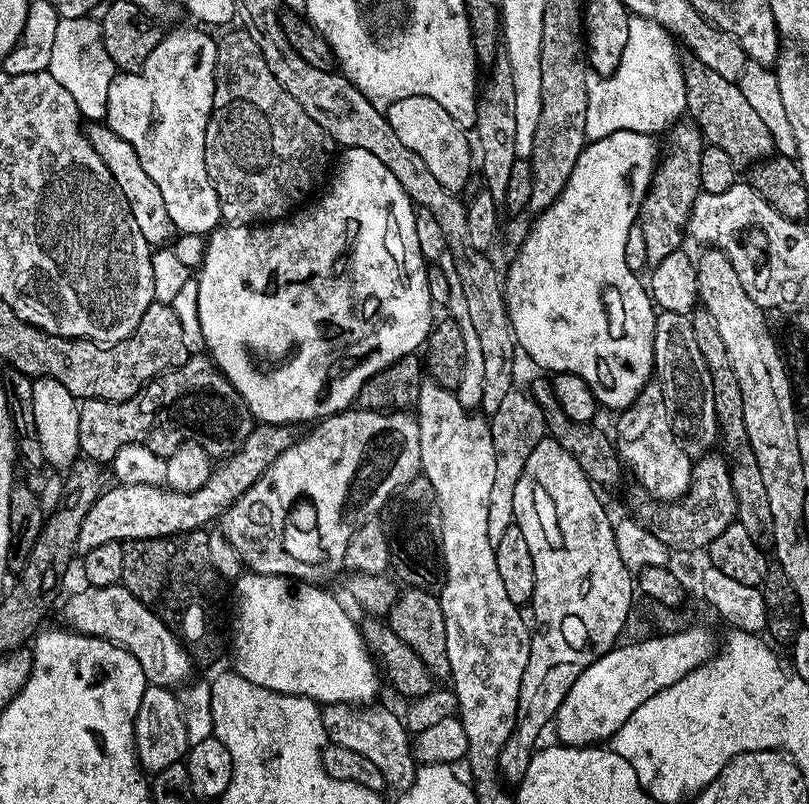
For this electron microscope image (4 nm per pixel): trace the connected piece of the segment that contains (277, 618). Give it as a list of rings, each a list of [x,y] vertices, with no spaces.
[[[245,571],[234,581],[234,588],[236,588],[236,640],[234,636],[236,664],[234,664],[234,670],[239,676],[246,678],[246,682],[254,682],[254,686],[262,686],[266,690],[274,690],[282,694],[305,696],[315,700],[321,706],[343,703],[349,706],[367,706],[377,699],[375,696],[380,692],[382,676],[372,653],[364,645],[364,633],[358,624],[352,621],[351,614],[324,589],[327,587],[320,584],[309,584],[303,580],[294,580],[290,576],[266,576],[257,572]]]

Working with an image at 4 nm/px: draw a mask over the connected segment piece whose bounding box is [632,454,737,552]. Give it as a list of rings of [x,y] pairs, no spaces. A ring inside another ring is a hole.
[[[705,454],[693,463],[692,481],[679,500],[661,502],[643,490],[636,490],[632,496],[632,508],[637,513],[633,513],[651,527],[669,550],[676,551],[677,548],[680,552],[692,552],[695,548],[707,549],[708,544],[737,519],[734,490],[728,492],[731,484],[729,465],[723,455]]]

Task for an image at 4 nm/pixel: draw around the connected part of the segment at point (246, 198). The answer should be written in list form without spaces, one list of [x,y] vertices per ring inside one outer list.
[[[247,30],[239,31],[228,32],[224,37],[219,37],[216,40],[214,102],[212,103],[212,113],[206,126],[206,170],[214,190],[218,194],[223,223],[225,225],[246,224],[256,226],[261,222],[275,222],[287,217],[293,209],[305,203],[304,195],[323,178],[324,171],[328,168],[328,163],[334,160],[334,152],[332,156],[334,141],[330,138],[330,134],[326,134],[326,130],[322,130],[322,126],[318,126],[318,122],[314,122],[314,118],[310,118],[310,114],[306,114],[306,110],[302,110],[302,106],[298,106],[298,102],[294,102],[294,98],[290,98],[290,94],[286,94],[282,82],[278,82],[278,78],[274,78],[274,74],[270,74],[270,66],[266,66],[266,58],[262,58],[262,50],[258,50],[258,42],[254,42],[254,38],[250,38]]]

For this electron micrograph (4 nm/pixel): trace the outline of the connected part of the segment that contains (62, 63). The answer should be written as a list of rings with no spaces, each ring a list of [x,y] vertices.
[[[91,15],[60,19],[58,31],[54,33],[54,47],[50,53],[47,72],[59,84],[66,86],[70,94],[74,94],[74,102],[78,102],[81,117],[85,121],[100,122],[107,117],[110,82],[117,76],[118,69],[110,54],[106,54],[99,19]]]

